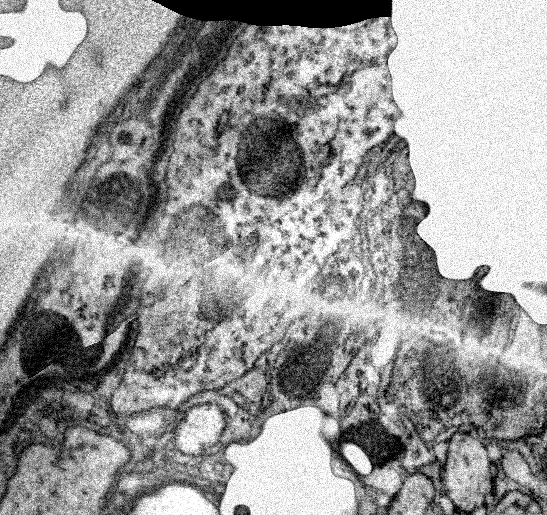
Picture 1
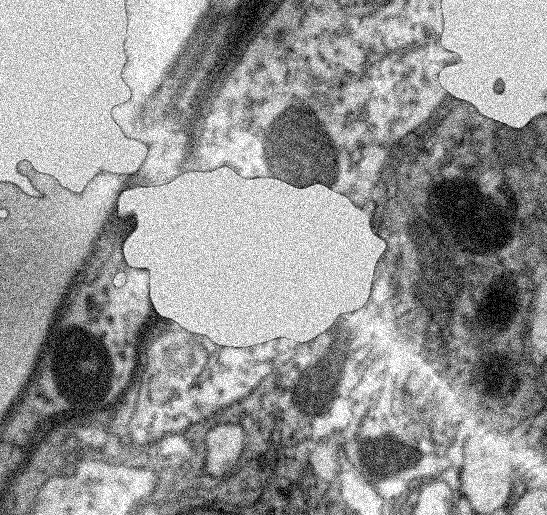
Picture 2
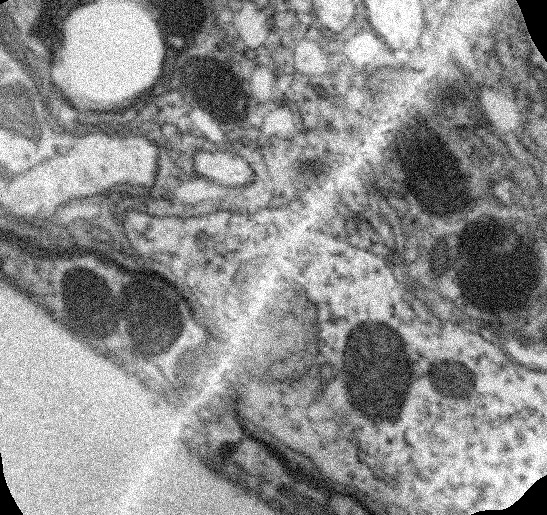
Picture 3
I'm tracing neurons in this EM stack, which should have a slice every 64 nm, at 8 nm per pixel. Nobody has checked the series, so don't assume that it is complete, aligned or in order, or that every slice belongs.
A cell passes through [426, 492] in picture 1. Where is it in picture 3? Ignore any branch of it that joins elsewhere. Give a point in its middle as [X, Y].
[334, 7]

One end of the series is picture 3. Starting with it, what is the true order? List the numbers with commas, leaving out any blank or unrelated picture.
3, 2, 1

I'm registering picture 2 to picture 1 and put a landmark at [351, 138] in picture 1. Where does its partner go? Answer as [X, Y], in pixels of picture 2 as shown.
[377, 128]

